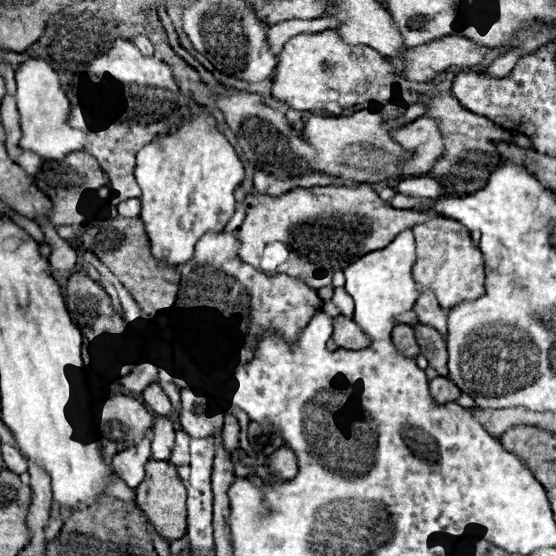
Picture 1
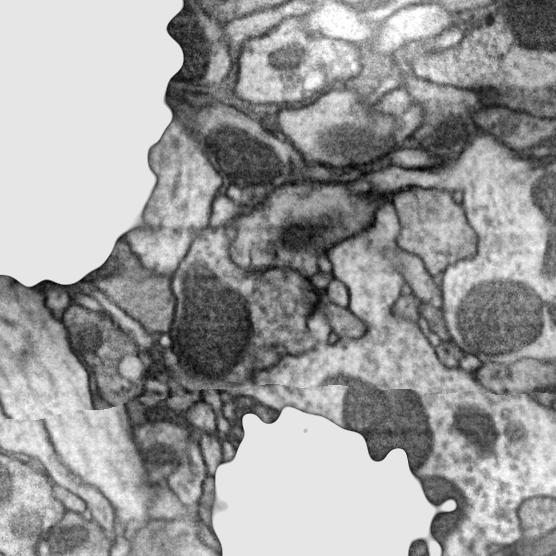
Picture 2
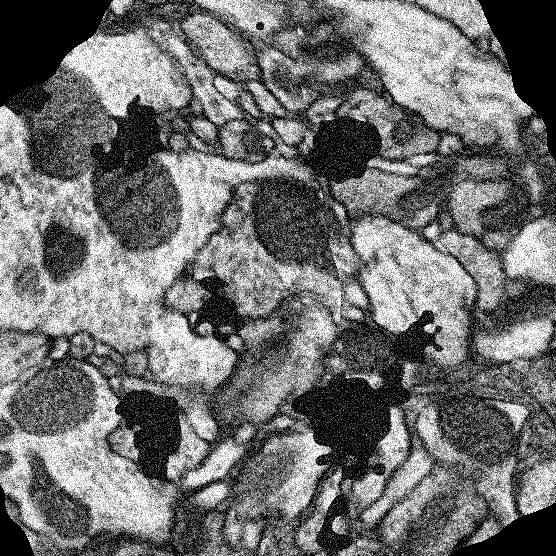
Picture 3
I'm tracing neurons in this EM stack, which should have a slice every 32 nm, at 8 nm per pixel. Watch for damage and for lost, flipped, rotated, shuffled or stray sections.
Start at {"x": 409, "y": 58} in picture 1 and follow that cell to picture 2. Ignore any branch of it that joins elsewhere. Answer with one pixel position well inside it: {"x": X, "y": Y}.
{"x": 418, "y": 22}

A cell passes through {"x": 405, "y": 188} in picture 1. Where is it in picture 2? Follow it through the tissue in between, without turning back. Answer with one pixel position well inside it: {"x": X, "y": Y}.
{"x": 410, "y": 158}

